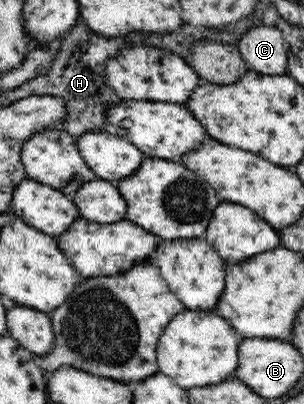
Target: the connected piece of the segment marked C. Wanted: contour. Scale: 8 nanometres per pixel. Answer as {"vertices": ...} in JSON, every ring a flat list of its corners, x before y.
{"vertices":[[276,26,254,27,236,46,250,69,262,74,288,74,288,48,283,31]]}

